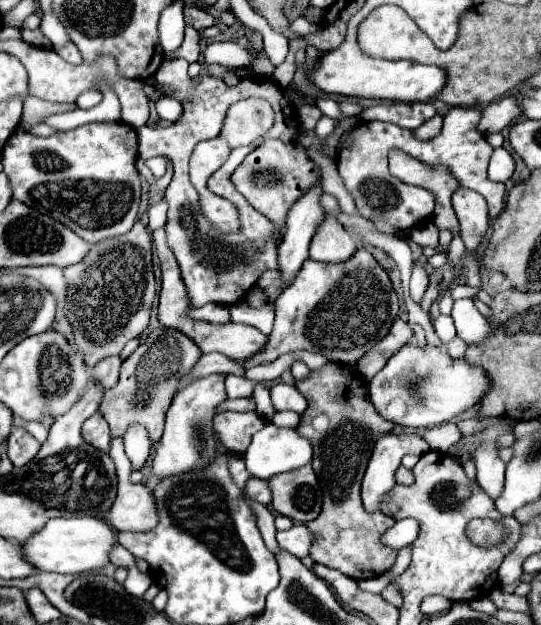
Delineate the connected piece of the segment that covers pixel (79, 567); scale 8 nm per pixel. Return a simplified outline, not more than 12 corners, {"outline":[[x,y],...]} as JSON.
{"outline":[[97,517],[49,519],[23,543],[39,571],[109,565],[117,533]]}

